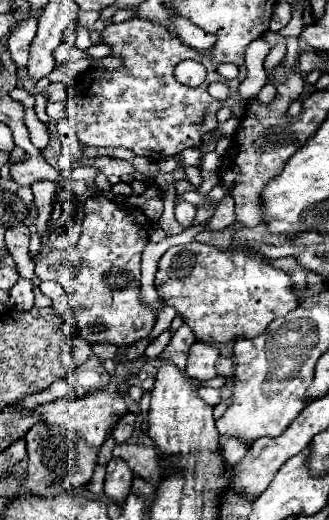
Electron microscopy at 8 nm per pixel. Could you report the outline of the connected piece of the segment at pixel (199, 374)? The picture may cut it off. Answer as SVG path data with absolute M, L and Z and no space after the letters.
M193 342L189 348L189 360L187 360L187 376L207 380L215 378L215 362L219 358L219 348L215 344L207 342Z

